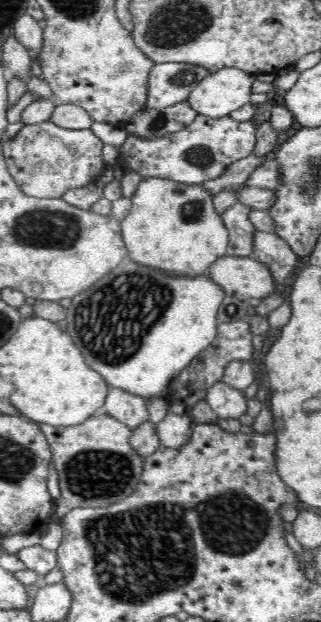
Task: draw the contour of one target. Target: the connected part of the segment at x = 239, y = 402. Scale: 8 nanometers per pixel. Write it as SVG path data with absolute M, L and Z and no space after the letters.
M222 380L207 390L204 401L222 419L238 419L248 411L250 393L232 388Z

